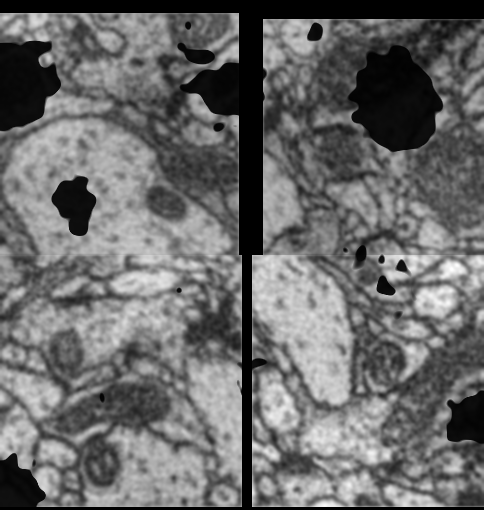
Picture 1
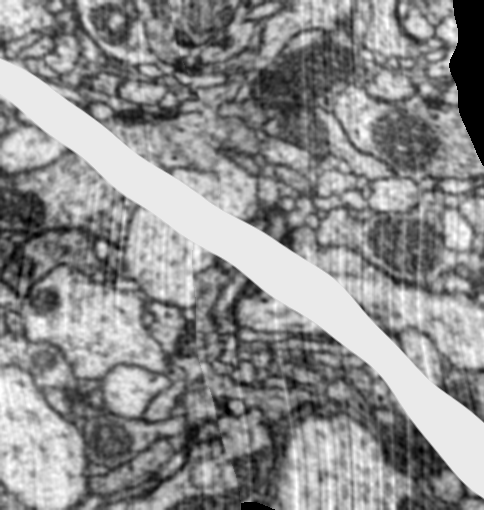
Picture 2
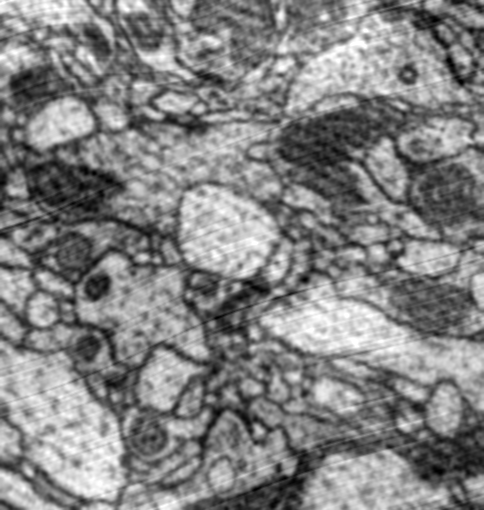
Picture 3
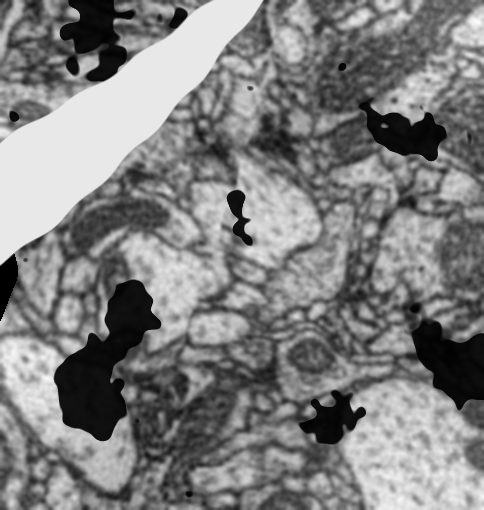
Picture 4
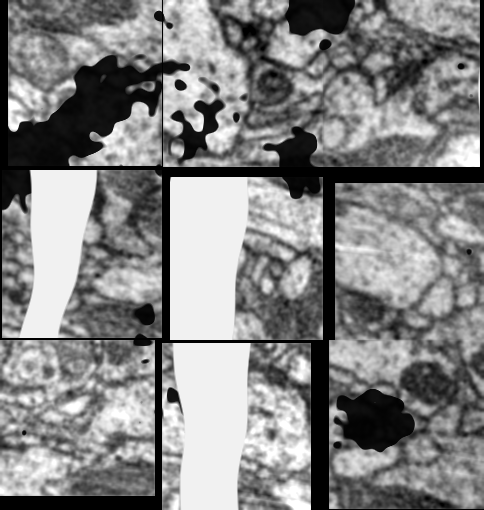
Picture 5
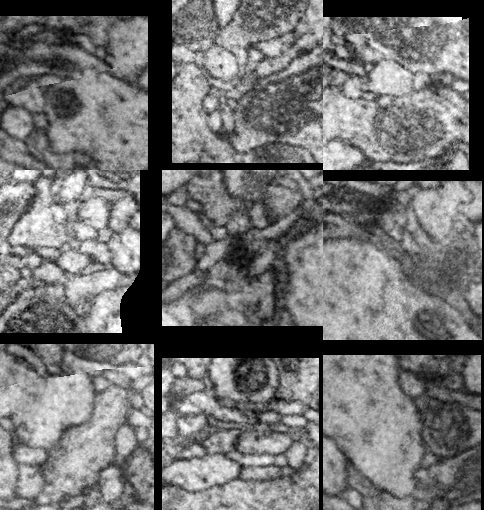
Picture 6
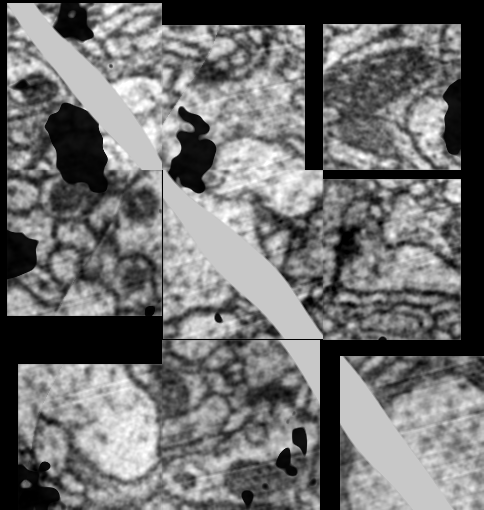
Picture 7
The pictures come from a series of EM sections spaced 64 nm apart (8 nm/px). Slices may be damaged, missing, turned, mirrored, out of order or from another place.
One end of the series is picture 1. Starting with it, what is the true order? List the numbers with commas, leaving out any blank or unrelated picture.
1, 4, 6, 7, 2, 3, 5

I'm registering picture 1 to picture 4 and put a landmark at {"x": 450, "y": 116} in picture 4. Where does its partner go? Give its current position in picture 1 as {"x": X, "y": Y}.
{"x": 433, "y": 158}

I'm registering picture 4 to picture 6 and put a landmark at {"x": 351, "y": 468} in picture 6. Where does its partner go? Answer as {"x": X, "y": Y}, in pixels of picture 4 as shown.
{"x": 82, "y": 486}

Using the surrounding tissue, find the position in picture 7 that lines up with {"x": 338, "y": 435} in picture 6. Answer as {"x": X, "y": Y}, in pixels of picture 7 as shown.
{"x": 64, "y": 423}

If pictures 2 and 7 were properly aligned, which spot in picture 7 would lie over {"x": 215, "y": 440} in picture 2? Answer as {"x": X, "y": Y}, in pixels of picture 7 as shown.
{"x": 273, "y": 397}

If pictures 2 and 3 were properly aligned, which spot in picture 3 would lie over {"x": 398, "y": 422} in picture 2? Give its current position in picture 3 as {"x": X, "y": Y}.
{"x": 433, "y": 436}

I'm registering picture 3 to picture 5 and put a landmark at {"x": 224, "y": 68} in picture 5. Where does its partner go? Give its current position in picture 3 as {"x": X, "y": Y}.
{"x": 99, "y": 423}

